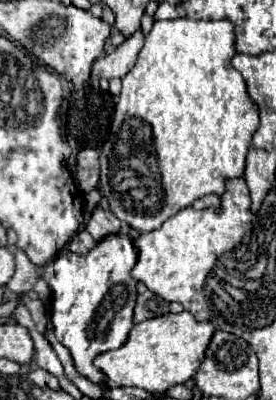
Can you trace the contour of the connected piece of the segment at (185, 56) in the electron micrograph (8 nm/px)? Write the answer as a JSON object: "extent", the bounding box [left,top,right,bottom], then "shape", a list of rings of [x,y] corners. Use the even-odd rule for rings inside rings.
{"extent":[101,19,259,231],"shape":[[[229,19],[155,21],[151,33],[145,37],[145,45],[137,57],[135,67],[123,77],[123,89],[121,89],[121,95],[119,95],[119,101],[115,107],[111,137],[103,145],[103,153],[101,153],[101,189],[103,189],[103,195],[109,199],[111,211],[121,221],[125,221],[129,227],[133,227],[137,231],[155,231],[163,225],[163,221],[167,221],[169,217],[173,217],[181,209],[189,207],[195,199],[209,195],[209,193],[221,195],[225,191],[225,177],[241,177],[243,175],[245,157],[247,157],[251,139],[259,127],[259,109],[251,101],[241,73],[229,65],[231,59],[235,57],[235,53],[237,53],[235,51],[235,29],[233,29],[233,23]]]}

